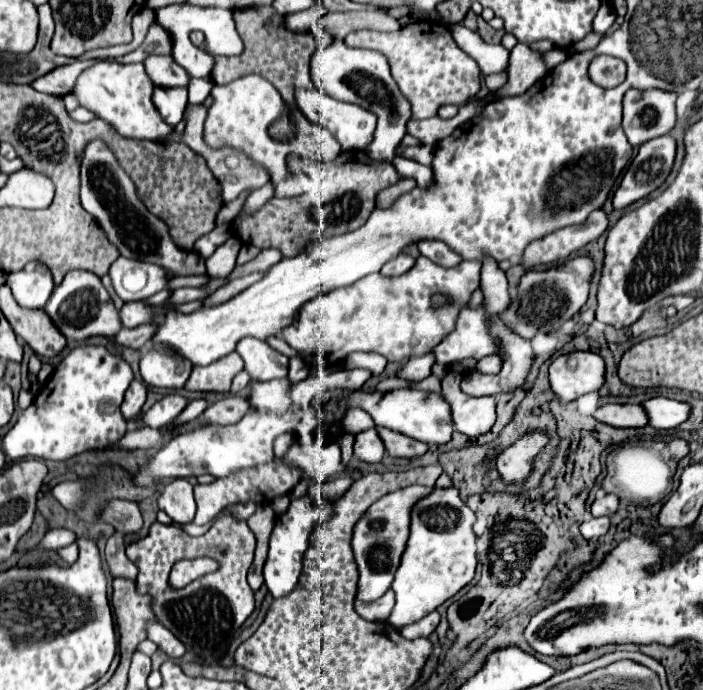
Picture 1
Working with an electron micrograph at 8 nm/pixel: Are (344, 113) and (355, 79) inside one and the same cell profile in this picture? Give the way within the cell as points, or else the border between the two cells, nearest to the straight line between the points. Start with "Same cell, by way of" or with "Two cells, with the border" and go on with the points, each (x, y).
Two cells, with the border (316, 88), (336, 100), (357, 104), (377, 116), (375, 140), (366, 152)

